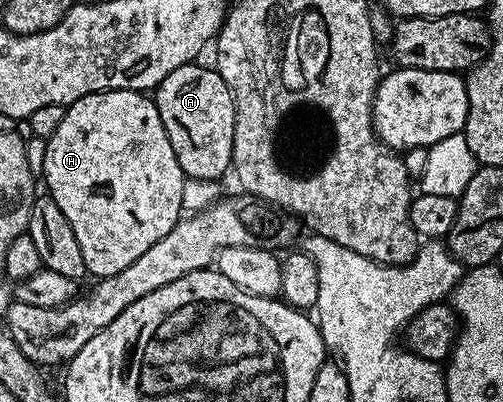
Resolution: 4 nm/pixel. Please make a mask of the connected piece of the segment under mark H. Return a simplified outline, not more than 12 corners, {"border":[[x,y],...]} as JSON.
{"border":[[89,93],[43,180],[86,274],[131,267],[183,216],[152,96]]}

